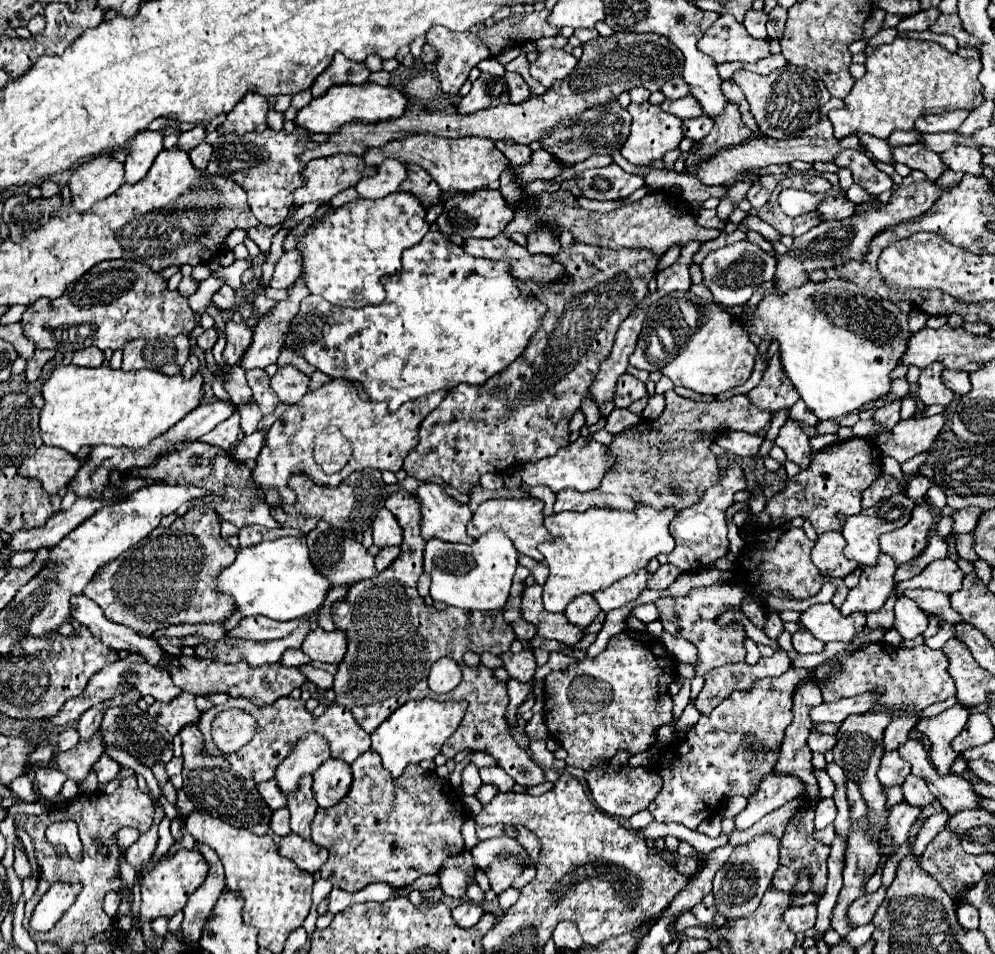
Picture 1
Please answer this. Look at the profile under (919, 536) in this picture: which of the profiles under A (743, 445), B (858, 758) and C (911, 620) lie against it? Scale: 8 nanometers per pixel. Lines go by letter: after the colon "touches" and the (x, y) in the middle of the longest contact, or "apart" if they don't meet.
A: apart
B: apart
C: apart

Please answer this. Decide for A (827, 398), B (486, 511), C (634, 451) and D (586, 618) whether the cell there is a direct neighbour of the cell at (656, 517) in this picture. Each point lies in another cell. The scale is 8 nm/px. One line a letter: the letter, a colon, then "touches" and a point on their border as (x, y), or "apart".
A: apart
B: touches (544, 541)
C: touches (619, 509)
D: touches (574, 599)

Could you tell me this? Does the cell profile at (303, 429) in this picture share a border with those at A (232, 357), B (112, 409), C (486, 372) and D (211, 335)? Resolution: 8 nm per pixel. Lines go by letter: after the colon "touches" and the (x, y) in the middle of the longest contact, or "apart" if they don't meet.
A: apart
B: apart
C: touches (406, 401)
D: apart

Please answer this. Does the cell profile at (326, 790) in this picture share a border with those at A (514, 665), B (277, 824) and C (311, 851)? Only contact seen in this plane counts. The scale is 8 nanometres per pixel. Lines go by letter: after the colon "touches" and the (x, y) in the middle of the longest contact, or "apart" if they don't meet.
A: apart
B: apart
C: apart

